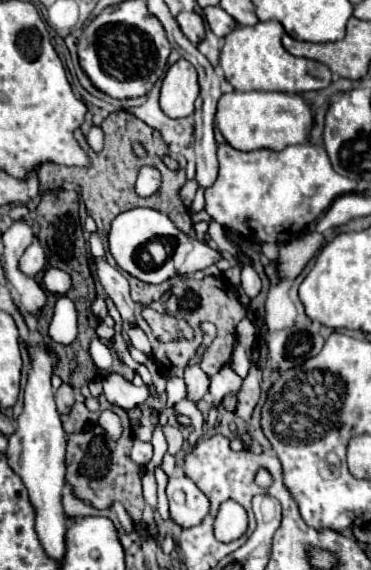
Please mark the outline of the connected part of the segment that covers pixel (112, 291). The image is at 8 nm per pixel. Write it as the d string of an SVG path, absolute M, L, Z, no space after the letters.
M93 257L91 265L93 265L93 271L95 271L97 279L101 281L105 293L117 305L123 321L135 323L135 319L133 319L133 301L129 297L129 283L123 277L123 273L117 271L115 267L111 267L105 257Z

